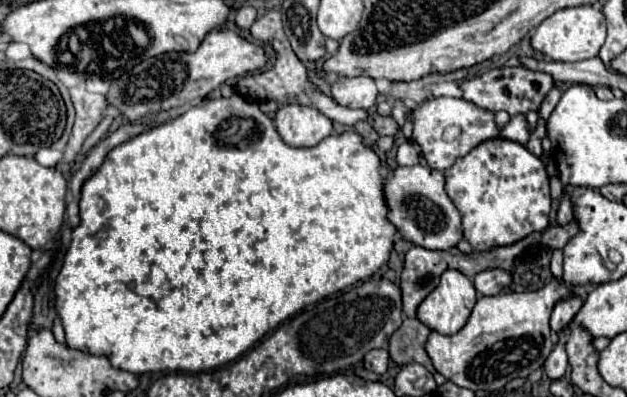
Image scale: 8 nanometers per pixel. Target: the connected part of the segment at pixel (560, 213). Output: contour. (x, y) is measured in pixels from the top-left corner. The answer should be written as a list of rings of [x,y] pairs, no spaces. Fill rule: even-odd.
[[[567,192],[561,194],[559,200],[559,210],[557,210],[557,222],[559,224],[567,224],[573,218],[573,204],[571,204],[571,196]]]

